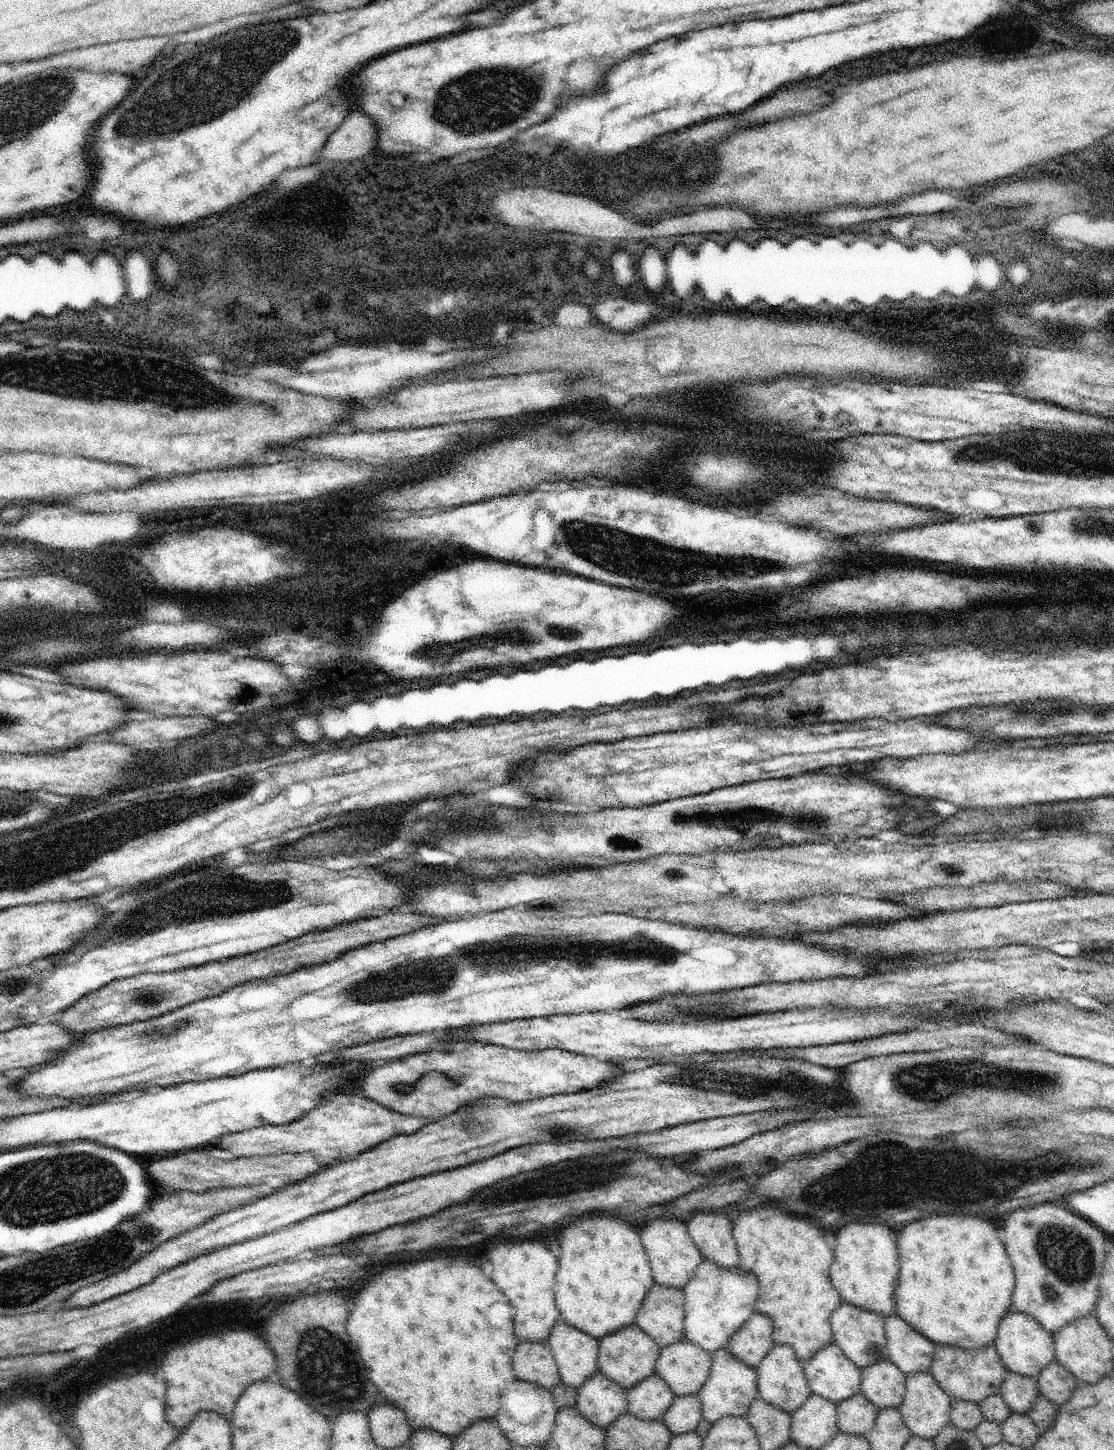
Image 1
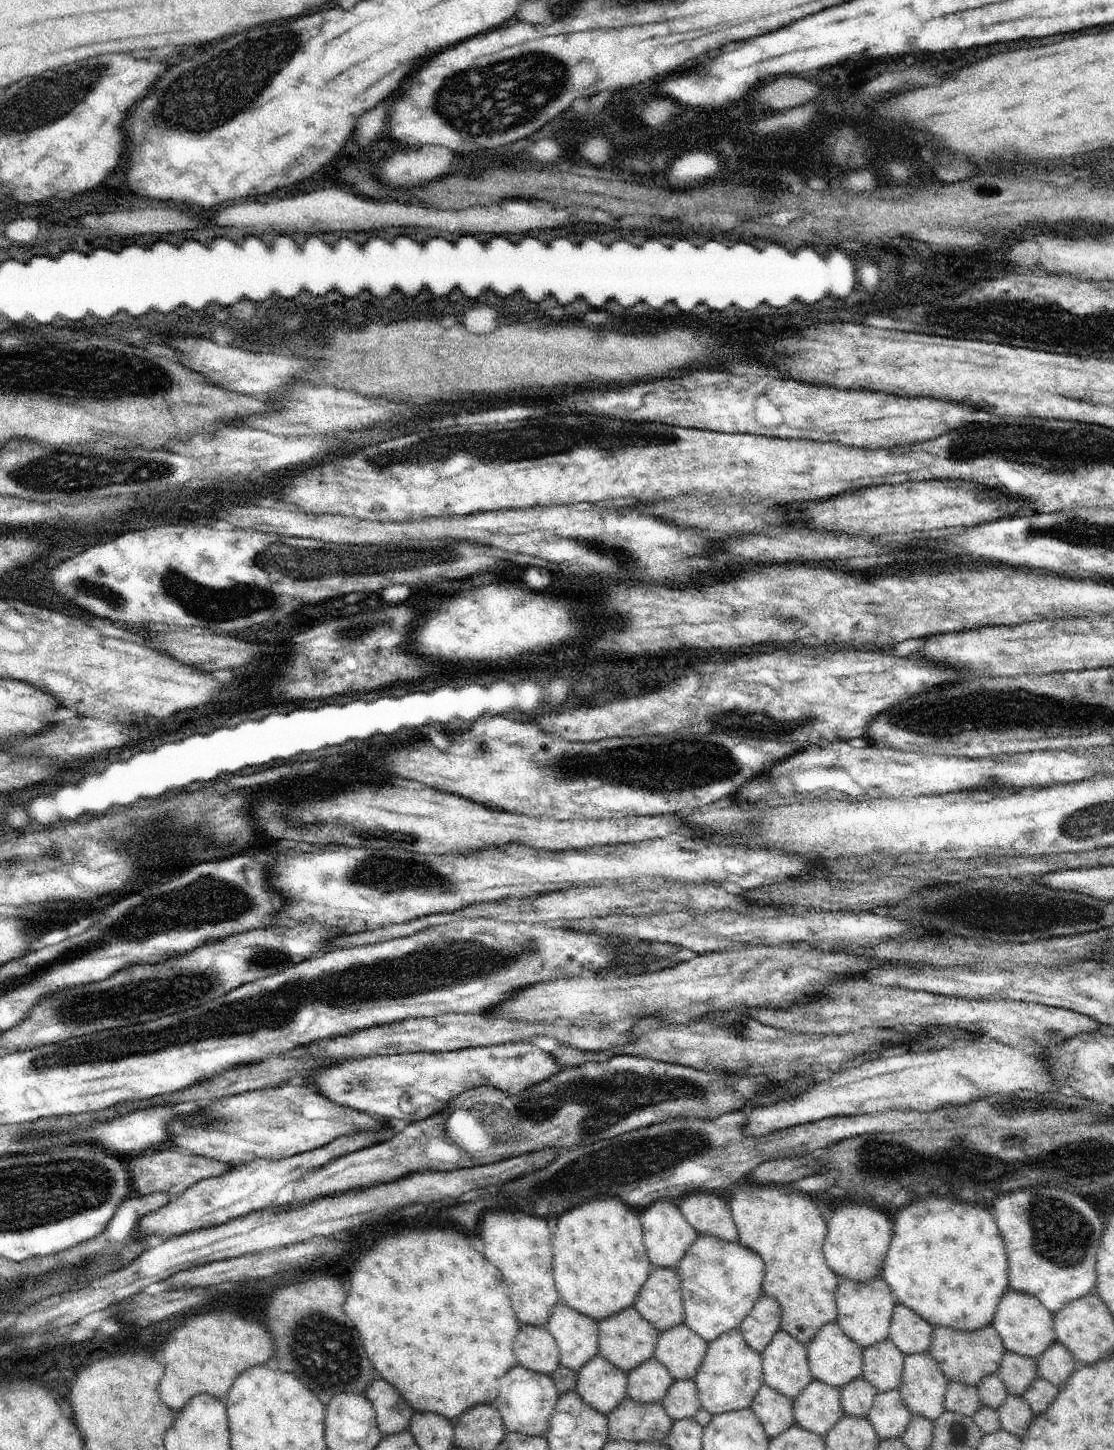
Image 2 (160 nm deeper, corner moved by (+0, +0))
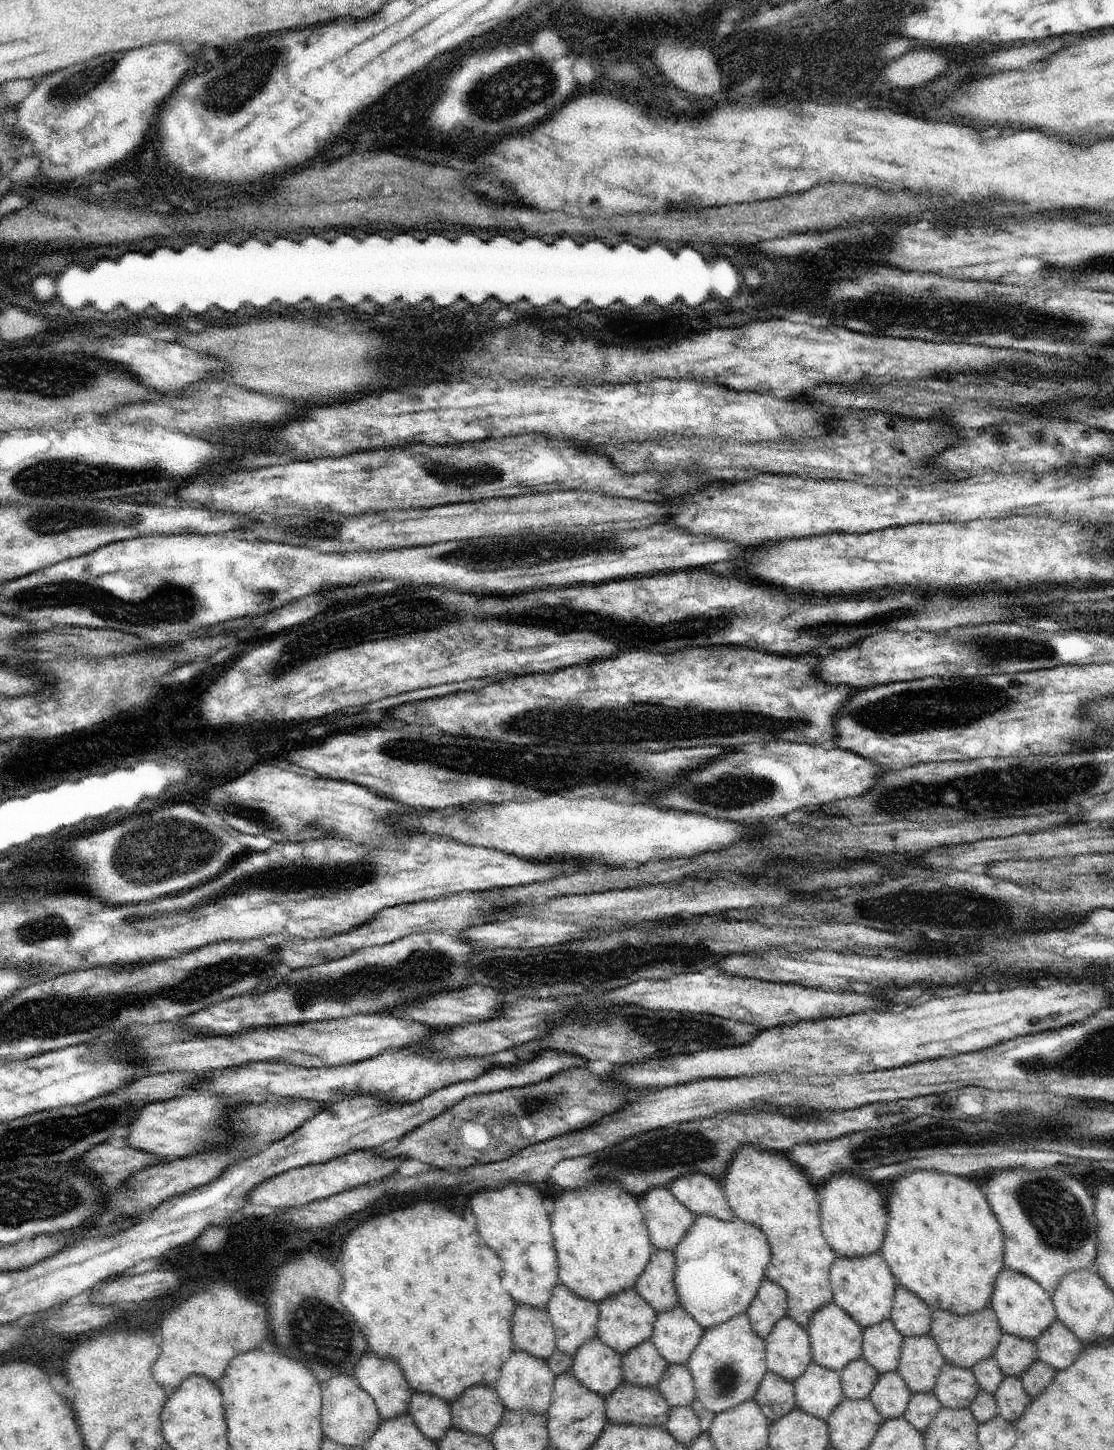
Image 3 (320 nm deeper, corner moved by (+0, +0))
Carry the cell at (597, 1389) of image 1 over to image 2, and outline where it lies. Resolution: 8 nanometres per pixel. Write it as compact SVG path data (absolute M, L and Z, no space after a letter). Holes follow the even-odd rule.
M598 1352L577 1372L575 1391L593 1409L607 1415L627 1396L627 1374Z

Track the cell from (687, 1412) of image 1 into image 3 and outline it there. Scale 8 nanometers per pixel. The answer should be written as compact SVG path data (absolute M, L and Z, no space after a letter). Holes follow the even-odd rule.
M684 1364L669 1365L657 1388L669 1408L691 1406L696 1398L692 1374Z

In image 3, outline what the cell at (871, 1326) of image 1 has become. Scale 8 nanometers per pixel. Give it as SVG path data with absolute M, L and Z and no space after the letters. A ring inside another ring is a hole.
M881 1252L860 1258L836 1257L831 1268L830 1286L833 1302L840 1306L846 1314L854 1318L854 1322L863 1330L876 1326L884 1320L891 1320L892 1302L898 1282L884 1260Z

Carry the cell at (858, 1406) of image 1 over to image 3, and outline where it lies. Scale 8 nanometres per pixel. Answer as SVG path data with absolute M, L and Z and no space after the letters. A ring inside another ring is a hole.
M862 1357L850 1362L841 1371L841 1386L845 1399L864 1400L864 1398L869 1398L879 1376L878 1372Z

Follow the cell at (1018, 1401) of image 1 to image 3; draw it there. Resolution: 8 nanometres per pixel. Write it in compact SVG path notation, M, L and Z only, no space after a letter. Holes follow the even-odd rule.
M1002 1334L996 1348L995 1360L1005 1378L1021 1376L1028 1367L1039 1359L1037 1343L1032 1339L1018 1338L1012 1334Z

